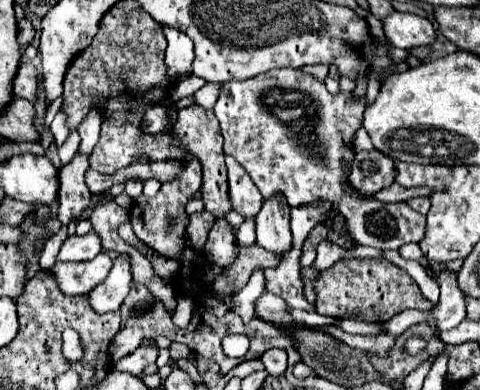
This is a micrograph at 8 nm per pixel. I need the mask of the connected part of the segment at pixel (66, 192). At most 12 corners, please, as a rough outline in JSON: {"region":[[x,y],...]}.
{"region":[[73,158],[59,172],[57,220],[67,226],[91,204],[83,180],[89,162]]}

